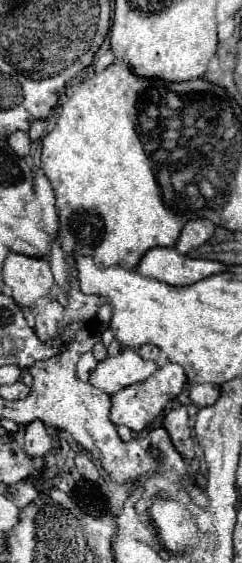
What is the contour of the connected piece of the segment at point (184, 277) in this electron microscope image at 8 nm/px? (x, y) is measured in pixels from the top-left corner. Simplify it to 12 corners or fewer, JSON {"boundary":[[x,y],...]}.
{"boundary":[[149,248],[135,270],[167,284],[193,284],[223,264],[173,248]]}

